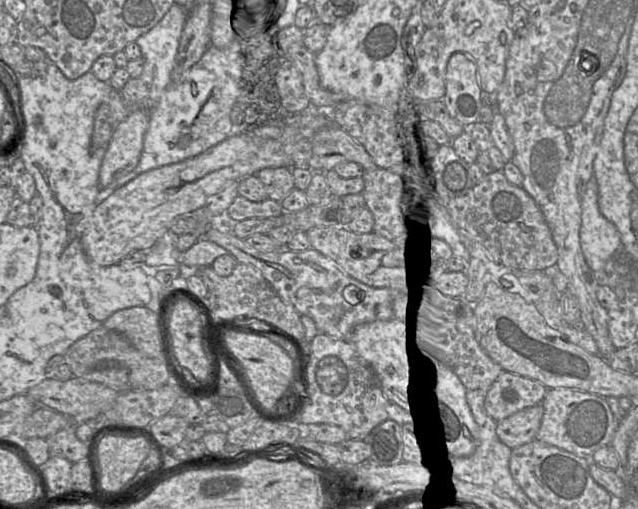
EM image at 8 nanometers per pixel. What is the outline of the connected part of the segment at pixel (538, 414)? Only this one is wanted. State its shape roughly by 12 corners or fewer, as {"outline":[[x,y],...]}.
{"outline":[[540,404],[497,422],[501,442],[514,449],[535,439]]}

